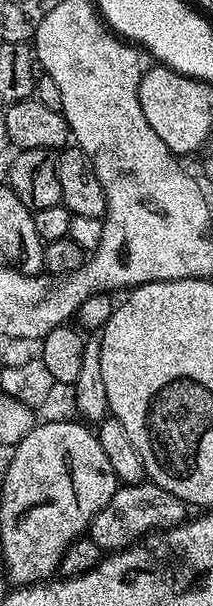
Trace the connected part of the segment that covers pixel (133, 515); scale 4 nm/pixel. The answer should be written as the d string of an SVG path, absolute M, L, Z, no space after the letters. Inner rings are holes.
M152 482L122 484L116 494L112 494L108 506L104 506L104 510L100 510L100 514L96 514L96 518L90 523L88 538L96 542L103 553L121 552L123 548L130 548L151 534L165 532L168 528L187 523L186 512L187 505L180 498L168 494L168 490Z

